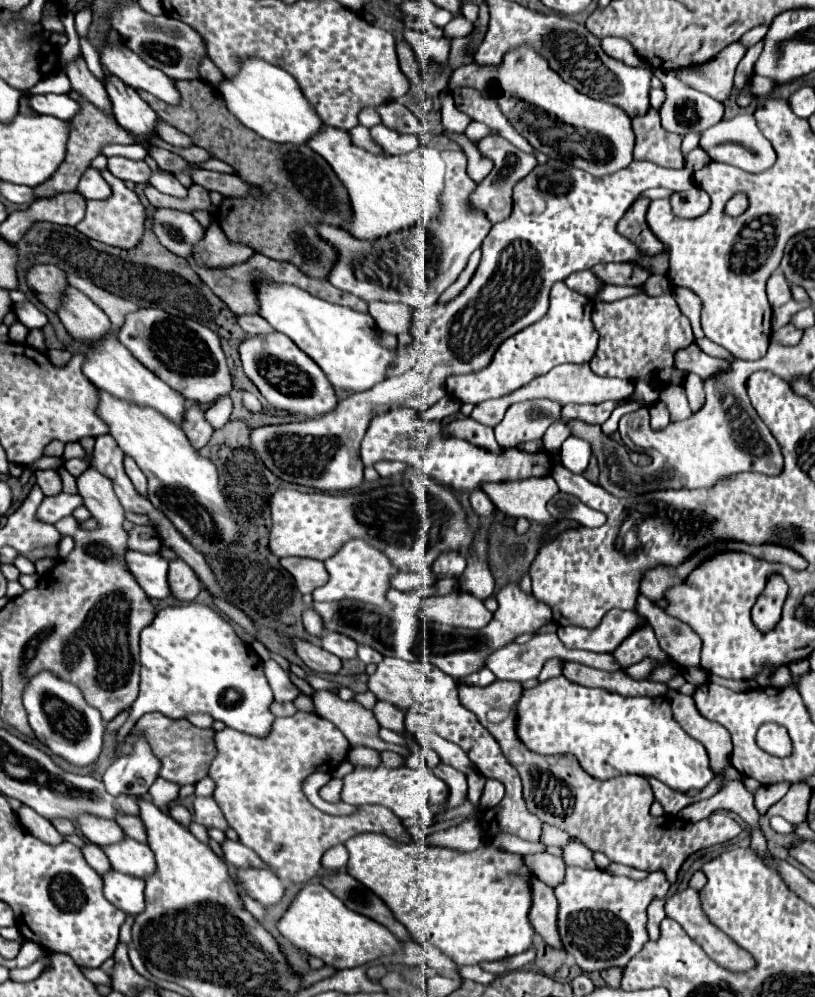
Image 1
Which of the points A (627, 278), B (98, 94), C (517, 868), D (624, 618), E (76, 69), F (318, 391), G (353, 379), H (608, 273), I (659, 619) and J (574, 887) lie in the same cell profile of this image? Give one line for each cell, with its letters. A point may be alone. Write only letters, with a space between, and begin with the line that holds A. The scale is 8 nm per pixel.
A H
B E
C
D
F
G
I
J

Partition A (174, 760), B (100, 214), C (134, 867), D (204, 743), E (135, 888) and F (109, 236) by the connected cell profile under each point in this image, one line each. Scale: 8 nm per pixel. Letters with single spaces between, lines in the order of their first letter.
A D
B F
C
E

